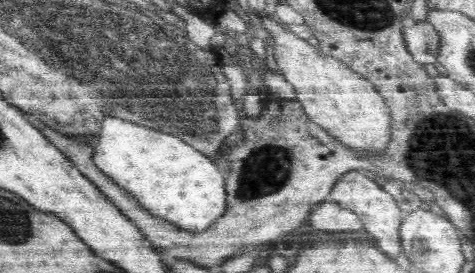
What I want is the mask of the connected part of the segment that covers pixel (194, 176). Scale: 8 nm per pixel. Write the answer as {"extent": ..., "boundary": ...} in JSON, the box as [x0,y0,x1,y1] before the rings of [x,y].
{"extent":[94,117,225,233],"boundary":[[[103,117],[100,131],[95,139],[94,164],[110,177],[117,185],[126,189],[139,203],[155,217],[170,221],[179,229],[191,233],[202,233],[225,213],[225,181],[219,167],[207,159],[195,146],[185,139],[170,133],[163,133],[150,126],[137,125],[117,117]]]}

